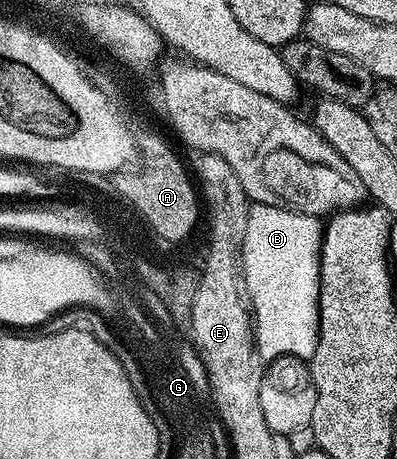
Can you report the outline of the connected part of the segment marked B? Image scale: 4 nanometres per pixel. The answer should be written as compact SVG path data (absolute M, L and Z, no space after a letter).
M251 203L248 214L248 230L242 247L242 273L246 275L248 294L254 299L256 310L255 339L263 362L277 356L298 356L309 361L318 341L318 299L320 298L320 258L322 257L322 233L324 224L317 215L289 212L267 204Z

